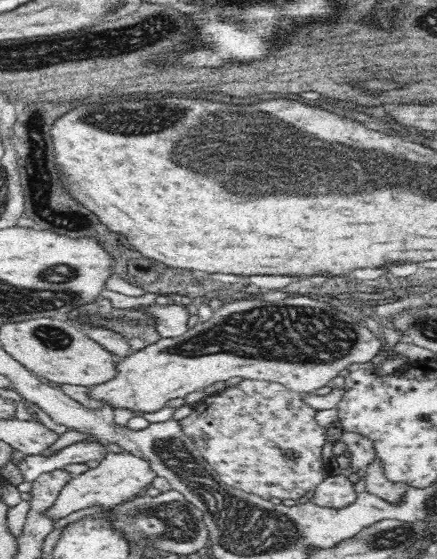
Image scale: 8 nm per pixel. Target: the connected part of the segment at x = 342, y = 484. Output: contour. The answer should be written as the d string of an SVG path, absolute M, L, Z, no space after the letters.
M348 475L327 477L310 496L313 504L319 507L333 507L341 509L356 501L358 495L354 491L354 485L349 481Z

